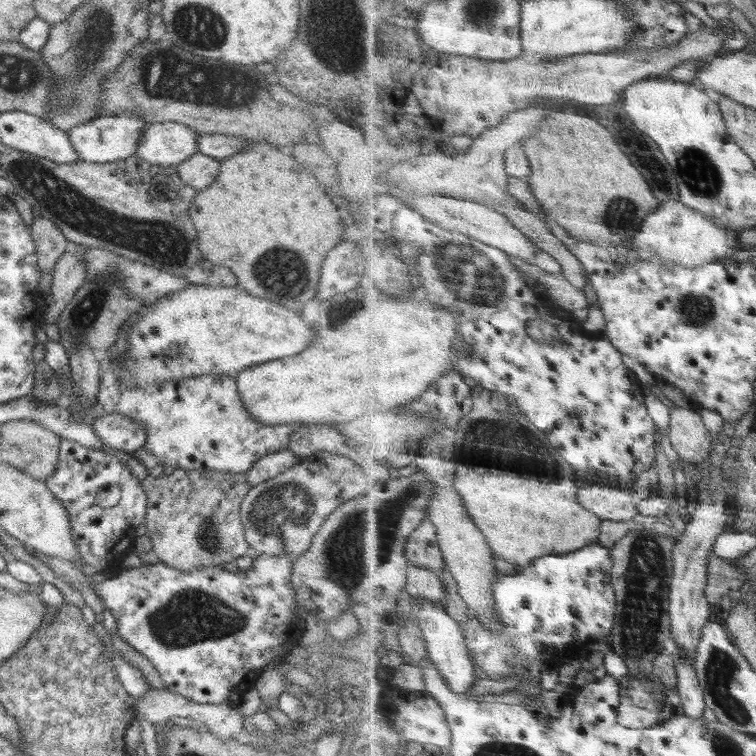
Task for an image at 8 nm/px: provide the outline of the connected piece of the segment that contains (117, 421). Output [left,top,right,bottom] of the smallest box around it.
[90,413,146,453]

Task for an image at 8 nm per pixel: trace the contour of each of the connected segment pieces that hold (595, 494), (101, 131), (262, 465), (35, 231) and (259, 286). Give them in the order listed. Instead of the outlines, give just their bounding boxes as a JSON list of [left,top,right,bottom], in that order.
[[579,485,641,521],[67,112,146,163],[246,448,298,487],[31,215,69,274],[188,141,344,310]]

